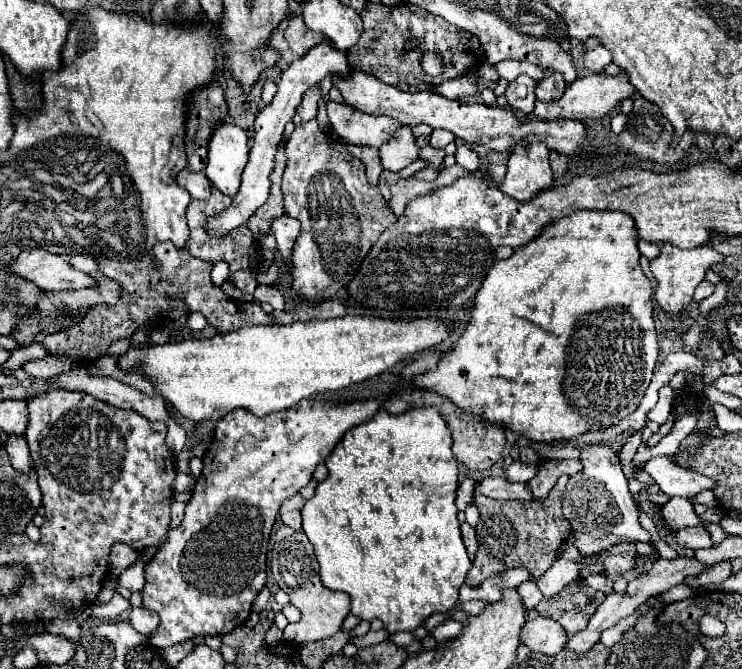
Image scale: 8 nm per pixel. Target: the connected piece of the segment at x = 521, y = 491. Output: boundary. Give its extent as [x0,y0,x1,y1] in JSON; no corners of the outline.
[474,478,532,500]

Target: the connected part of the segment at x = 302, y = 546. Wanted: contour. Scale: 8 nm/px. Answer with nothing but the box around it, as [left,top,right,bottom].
[270,526,350,644]

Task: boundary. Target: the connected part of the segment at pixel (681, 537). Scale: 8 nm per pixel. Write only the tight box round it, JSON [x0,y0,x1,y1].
[674,526,712,550]

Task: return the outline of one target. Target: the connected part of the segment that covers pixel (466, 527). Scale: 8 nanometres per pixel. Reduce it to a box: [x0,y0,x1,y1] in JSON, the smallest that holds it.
[461,522,476,558]

